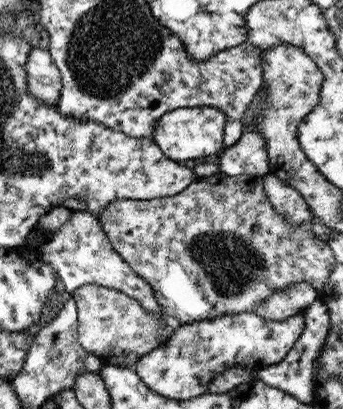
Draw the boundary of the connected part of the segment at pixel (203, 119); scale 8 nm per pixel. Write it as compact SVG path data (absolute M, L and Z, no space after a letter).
M213 107L176 108L166 112L157 121L153 140L163 154L171 160L190 164L196 158L217 154L226 148L224 146L225 123L226 116Z

